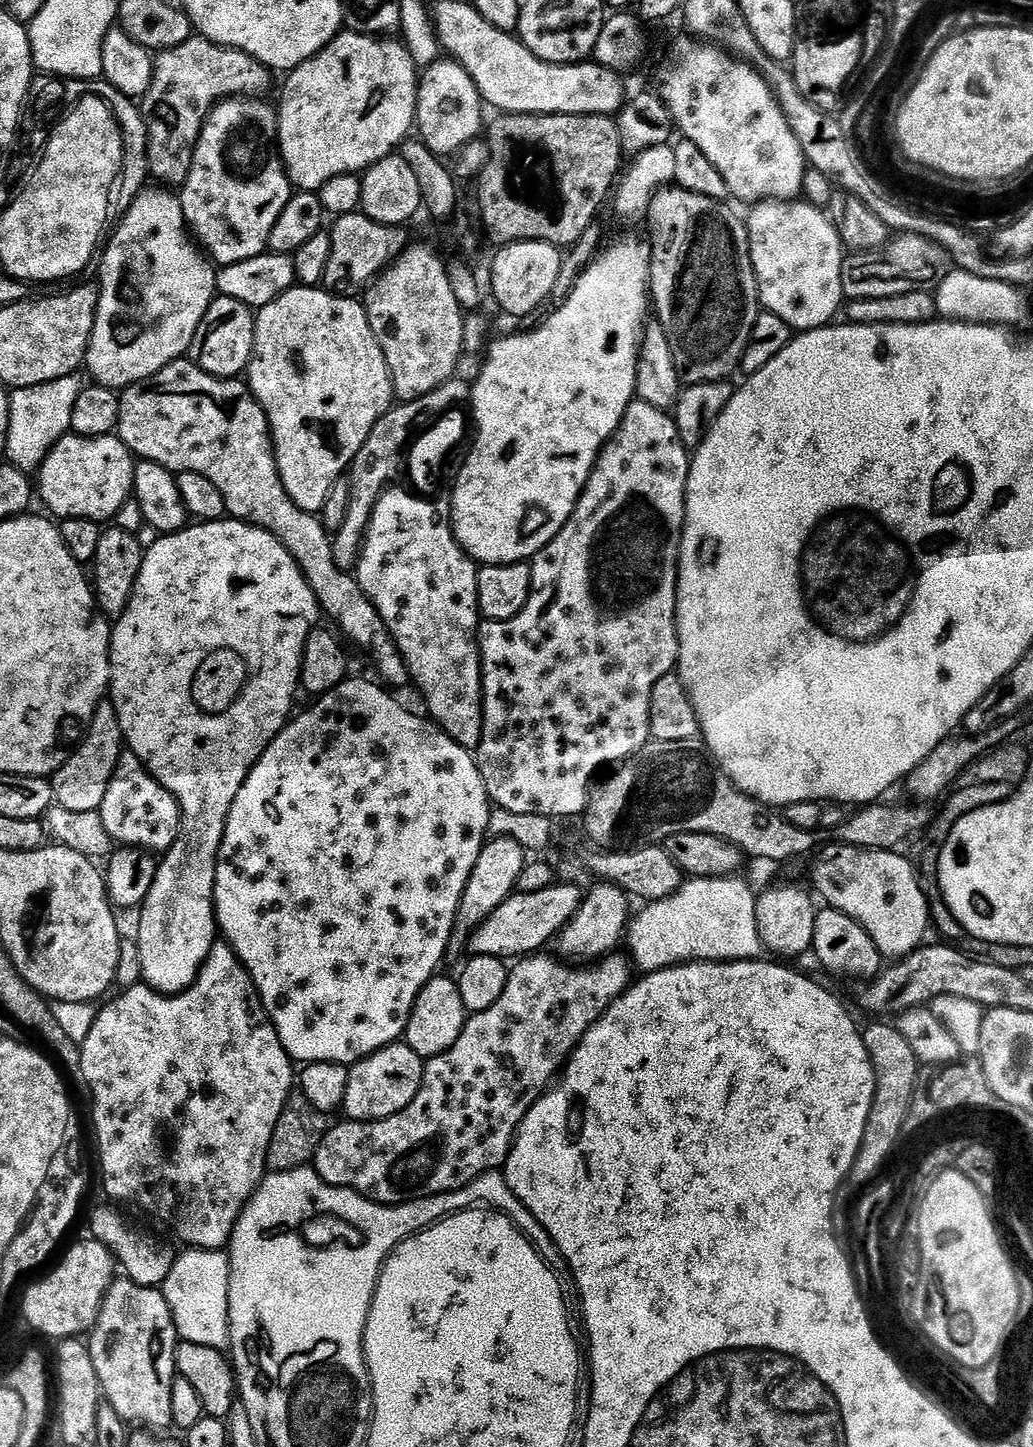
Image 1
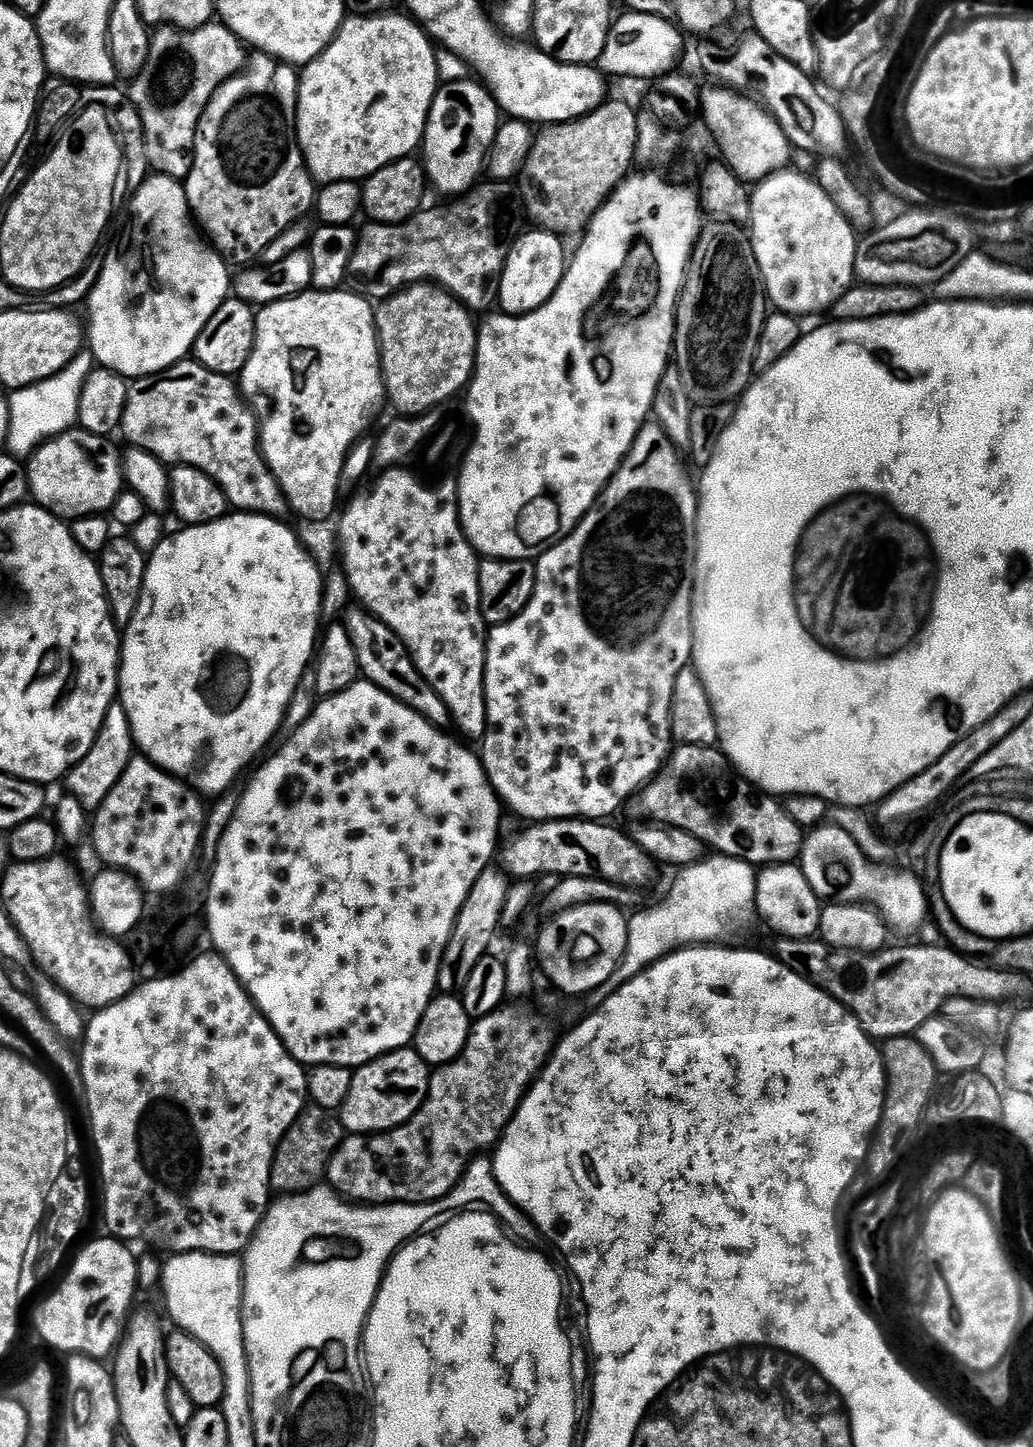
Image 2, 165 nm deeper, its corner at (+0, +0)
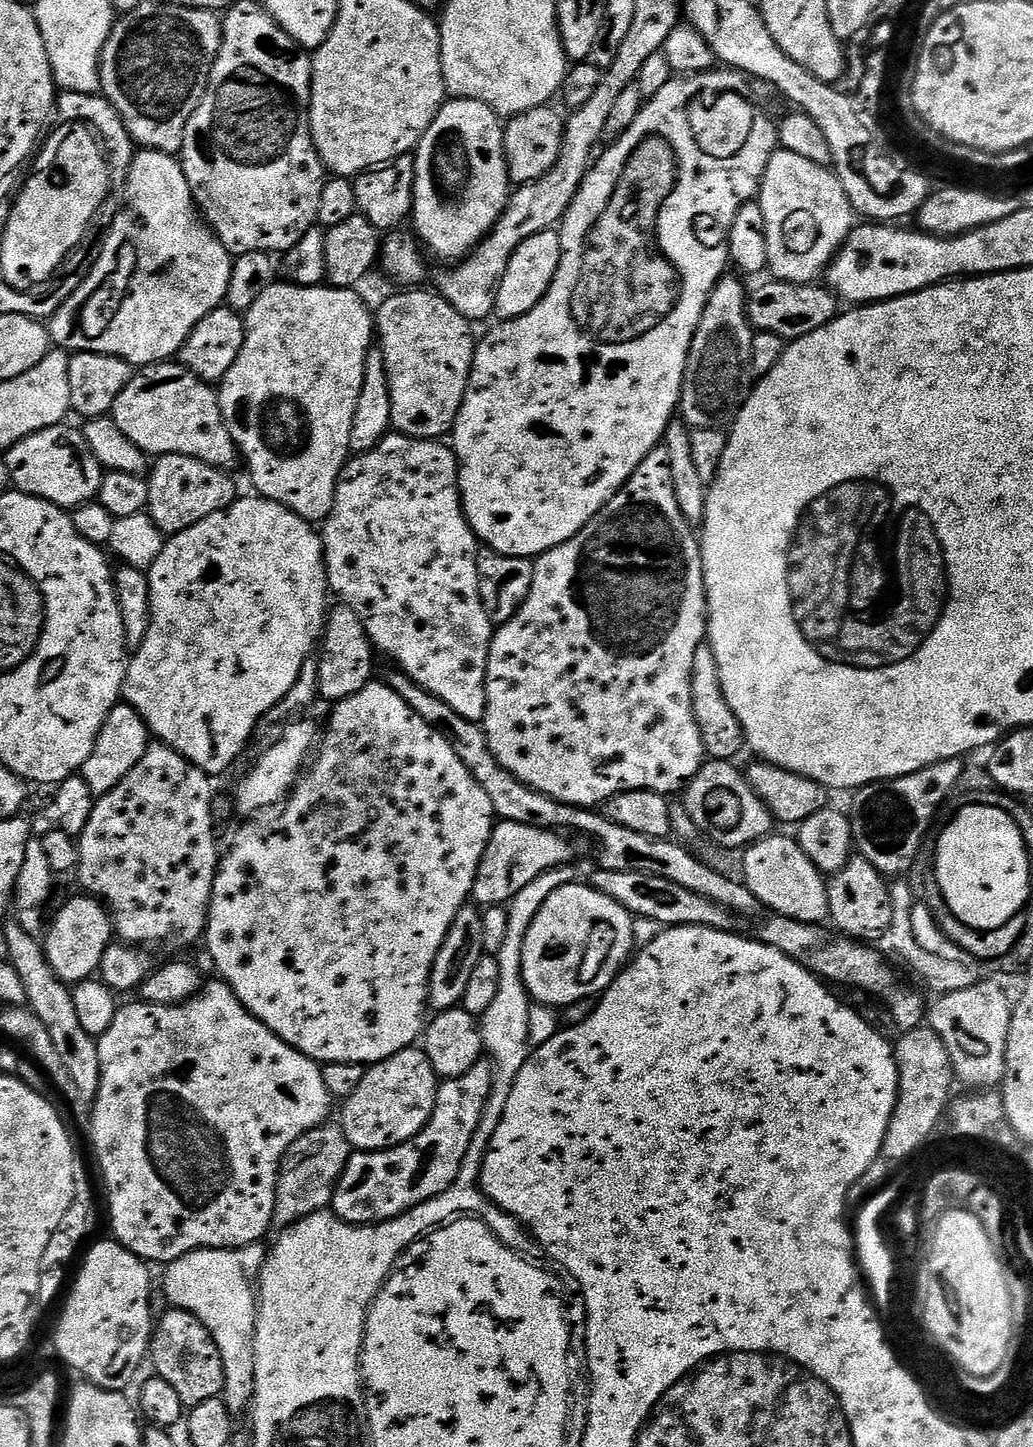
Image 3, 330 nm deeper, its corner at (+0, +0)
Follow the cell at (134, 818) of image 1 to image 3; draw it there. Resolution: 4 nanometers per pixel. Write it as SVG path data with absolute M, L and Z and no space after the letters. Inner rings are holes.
M152 742L149 743L146 754L138 762L138 766L134 766L134 770L130 770L130 774L126 774L126 778L122 779L118 786L114 786L114 790L104 793L95 801L90 820L84 832L78 837L80 845L78 877L80 876L80 884L84 887L81 889L99 898L106 905L114 921L115 935L121 941L129 945L152 946L155 940L168 940L173 936L180 944L192 944L199 936L201 939L205 935L208 926L208 903L212 897L214 878L218 871L218 865L212 860L212 855L218 851L218 845L216 845L218 833L211 822L211 802L214 795L211 783L213 784L213 781L208 773L194 766L186 758L182 758L182 754L178 754L170 746Z

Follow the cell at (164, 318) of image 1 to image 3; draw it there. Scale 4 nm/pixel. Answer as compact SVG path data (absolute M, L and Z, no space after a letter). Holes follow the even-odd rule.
M137 151L128 175L126 191L128 193L124 196L124 209L113 218L112 229L109 230L108 237L105 238L104 245L100 248L100 256L95 257L95 264L85 275L81 285L74 290L72 296L66 298L59 312L53 313L47 321L46 327L49 336L52 337L53 345L63 345L65 349L71 350L73 353L97 352L107 356L117 356L133 366L147 366L171 361L179 353L186 338L194 330L194 326L198 326L198 322L202 322L202 318L206 318L206 314L210 314L225 303L234 257L231 252L226 251L223 242L216 237L215 232L202 219L196 207L196 201L192 199L190 186L186 182L184 165L176 156L167 156L164 152Z

